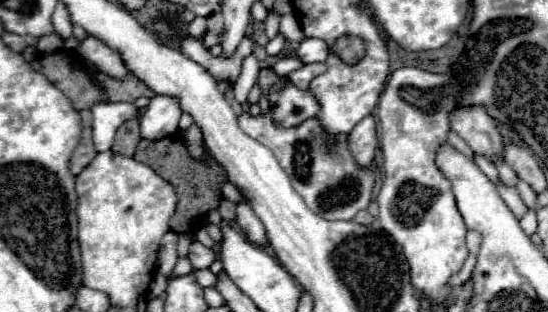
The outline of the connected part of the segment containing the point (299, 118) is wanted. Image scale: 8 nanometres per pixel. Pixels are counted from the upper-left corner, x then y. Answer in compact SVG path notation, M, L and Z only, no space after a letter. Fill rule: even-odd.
M263 68L259 74L259 82L263 88L263 96L267 96L267 100L271 104L275 104L273 108L273 120L281 122L283 128L291 128L295 124L301 124L307 118L317 116L319 112L319 102L317 98L307 90L299 90L293 84L287 84L285 88L273 92L271 84L277 80L279 76L271 70L271 68Z

